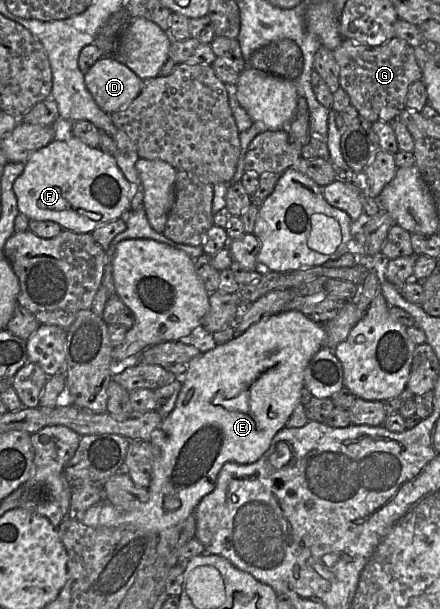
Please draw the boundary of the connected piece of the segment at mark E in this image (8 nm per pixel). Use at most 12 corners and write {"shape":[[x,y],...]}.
{"shape":[[262,318],[189,362],[150,440],[149,500],[76,519],[156,534],[299,404],[324,324]]}

